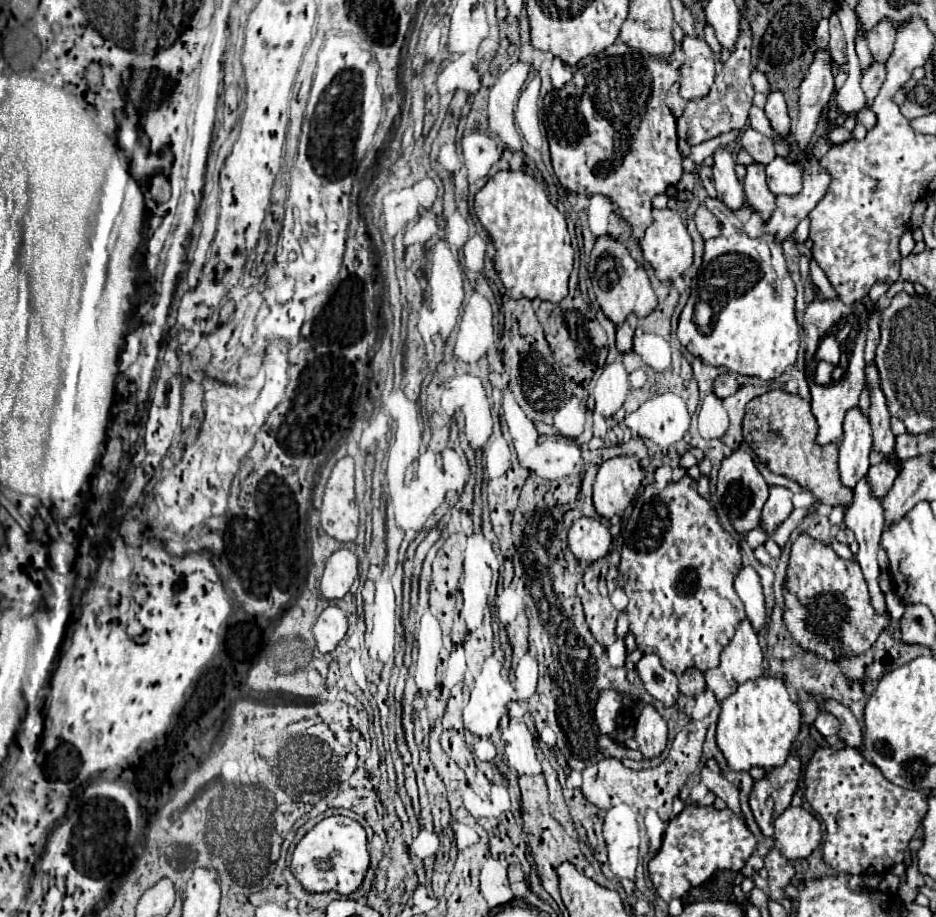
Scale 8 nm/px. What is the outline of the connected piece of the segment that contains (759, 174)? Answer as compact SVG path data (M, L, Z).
M752 163L746 167L744 193L746 193L746 201L752 205L752 209L762 213L764 219L766 219L766 215L770 215L770 211L774 211L776 195L768 189L762 163Z

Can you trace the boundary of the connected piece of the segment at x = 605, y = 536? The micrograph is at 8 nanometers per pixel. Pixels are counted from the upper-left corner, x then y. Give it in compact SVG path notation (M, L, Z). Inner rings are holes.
M580 517L568 531L568 545L576 559L594 563L610 551L610 531L592 517Z

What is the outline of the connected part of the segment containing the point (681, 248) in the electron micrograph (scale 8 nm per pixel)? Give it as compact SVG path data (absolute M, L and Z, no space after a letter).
M652 209L652 225L646 229L640 247L644 251L644 259L654 267L656 277L662 281L672 281L680 277L692 265L692 237L686 231L686 225L678 211L674 209Z

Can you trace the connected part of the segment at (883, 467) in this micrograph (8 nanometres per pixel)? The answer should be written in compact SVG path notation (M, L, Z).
M882 461L880 465L870 467L868 475L870 475L870 479L874 479L874 483L878 483L878 491L882 491L882 497L892 489L894 479L898 477L898 469L900 469L900 461L896 461L896 463Z

